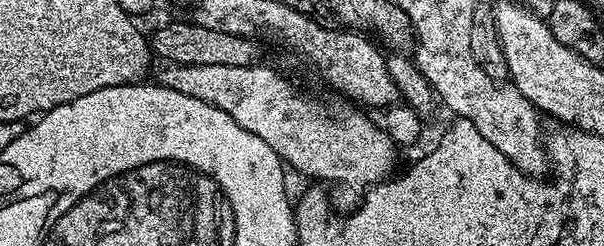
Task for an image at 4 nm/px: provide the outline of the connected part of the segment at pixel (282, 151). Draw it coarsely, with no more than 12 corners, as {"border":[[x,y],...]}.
{"border":[[168,63],[348,213],[396,167],[365,112],[307,99],[272,67]]}

